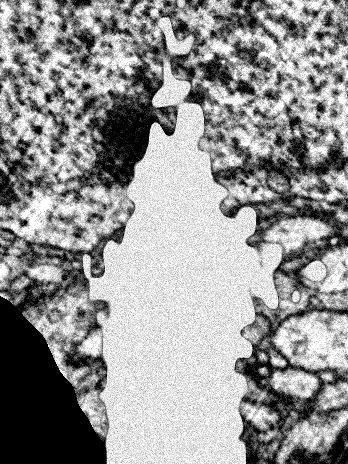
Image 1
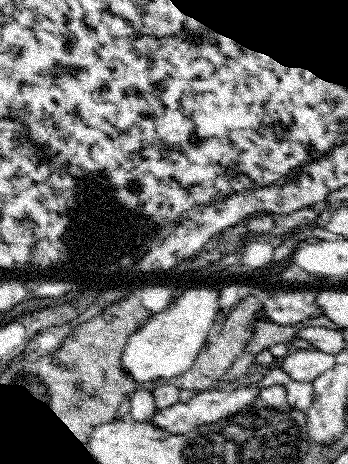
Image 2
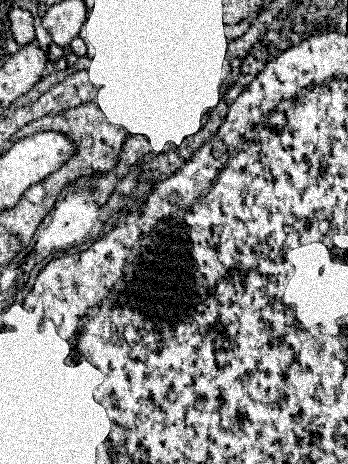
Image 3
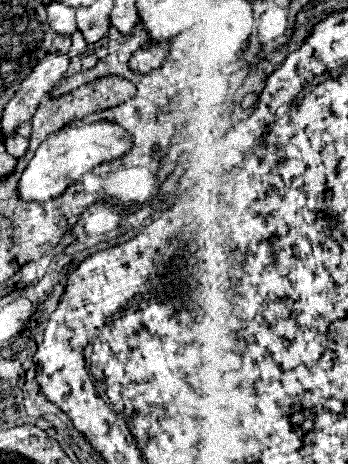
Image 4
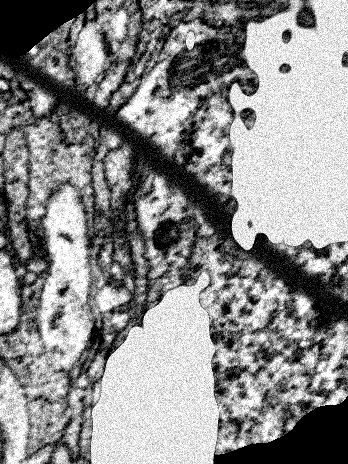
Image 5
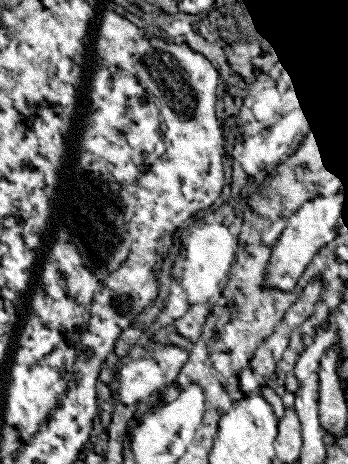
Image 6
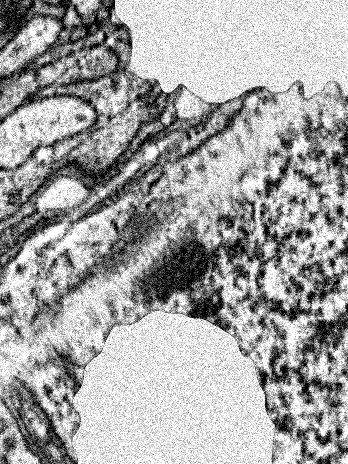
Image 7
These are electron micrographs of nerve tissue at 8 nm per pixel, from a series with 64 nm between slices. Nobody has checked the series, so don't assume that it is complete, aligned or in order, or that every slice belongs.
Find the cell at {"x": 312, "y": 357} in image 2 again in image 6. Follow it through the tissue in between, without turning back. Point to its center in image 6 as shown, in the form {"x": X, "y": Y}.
{"x": 287, "y": 443}

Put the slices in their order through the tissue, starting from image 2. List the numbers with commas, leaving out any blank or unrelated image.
2, 4, 7, 3, 1, 6, 5

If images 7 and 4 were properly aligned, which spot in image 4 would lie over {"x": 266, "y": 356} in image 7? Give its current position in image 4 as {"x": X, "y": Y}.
{"x": 313, "y": 343}

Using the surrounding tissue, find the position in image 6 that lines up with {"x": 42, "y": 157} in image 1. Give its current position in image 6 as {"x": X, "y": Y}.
{"x": 133, "y": 120}

